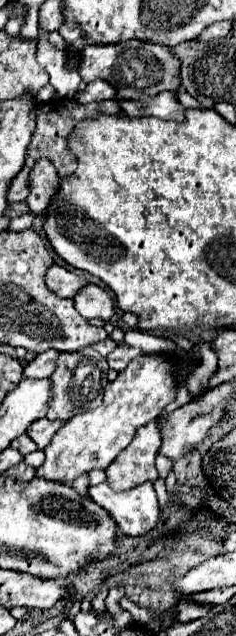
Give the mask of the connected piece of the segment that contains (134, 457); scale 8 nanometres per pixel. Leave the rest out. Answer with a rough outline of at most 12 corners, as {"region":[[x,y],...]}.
{"region":[[156,422],[138,430],[106,468],[114,490],[156,482]]}

